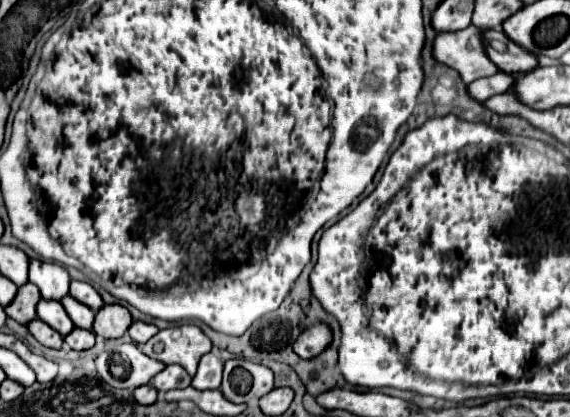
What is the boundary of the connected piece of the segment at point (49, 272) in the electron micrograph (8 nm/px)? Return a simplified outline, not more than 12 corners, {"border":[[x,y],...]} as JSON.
{"border":[[31,259],[31,283],[43,299],[69,293],[69,273],[57,263]]}

